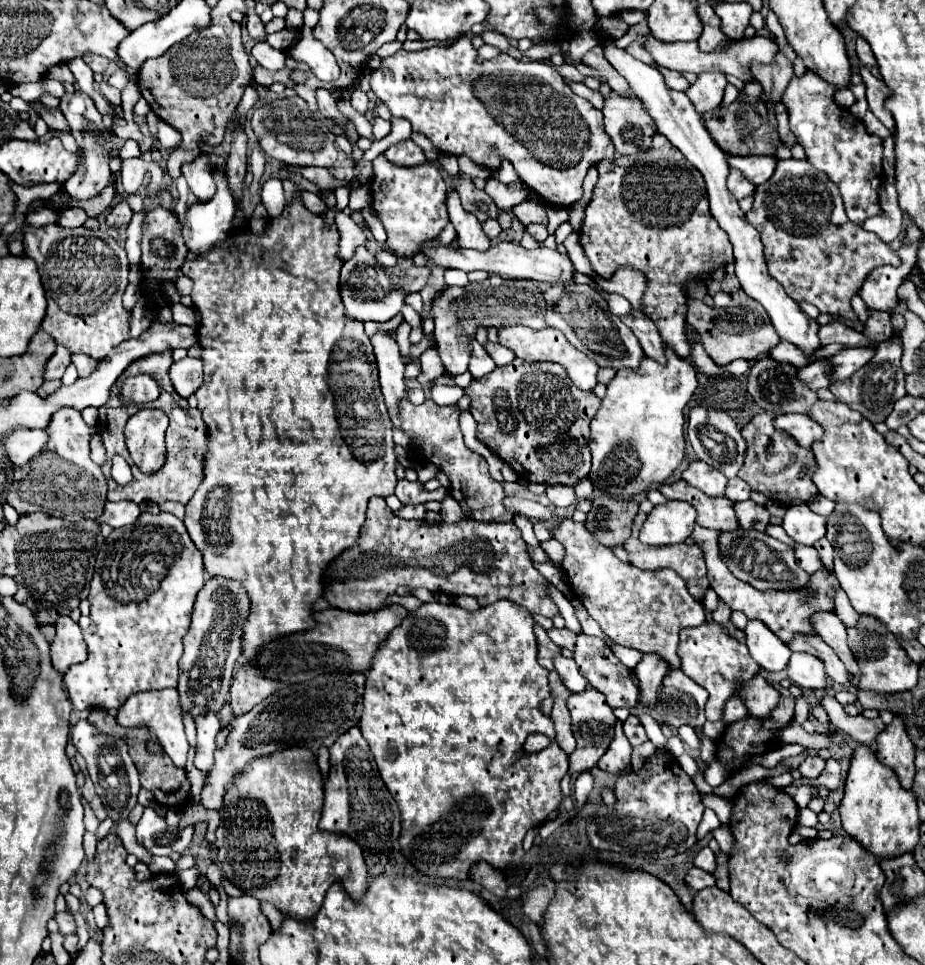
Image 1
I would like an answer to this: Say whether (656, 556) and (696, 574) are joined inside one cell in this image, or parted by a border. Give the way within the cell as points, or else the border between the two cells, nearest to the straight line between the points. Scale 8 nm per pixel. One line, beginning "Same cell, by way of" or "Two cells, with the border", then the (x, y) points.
Same cell, by way of (676, 564)

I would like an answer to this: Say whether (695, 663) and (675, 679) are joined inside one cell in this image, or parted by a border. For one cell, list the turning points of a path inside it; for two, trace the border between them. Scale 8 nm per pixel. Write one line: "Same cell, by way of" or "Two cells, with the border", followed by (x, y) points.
Two cells, with the border (681, 668), (692, 681), (698, 683), (700, 687), (703, 687), (708, 692), (709, 697), (705, 706), (707, 720)

